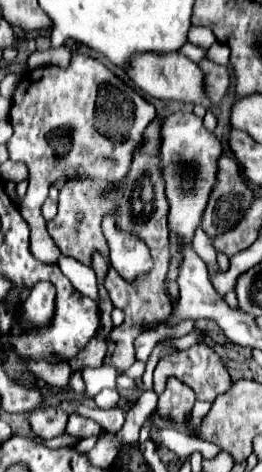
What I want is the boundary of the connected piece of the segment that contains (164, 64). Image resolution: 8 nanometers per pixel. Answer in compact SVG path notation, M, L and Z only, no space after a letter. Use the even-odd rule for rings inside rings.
M137 54L133 66L127 70L129 78L149 96L159 100L181 100L191 104L201 104L207 110L213 108L213 102L205 92L205 74L203 70L183 54Z

